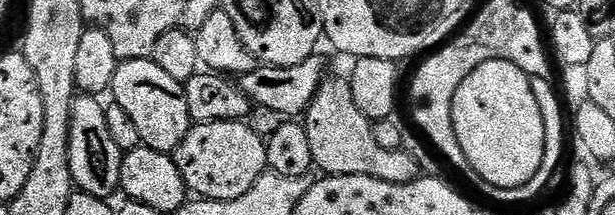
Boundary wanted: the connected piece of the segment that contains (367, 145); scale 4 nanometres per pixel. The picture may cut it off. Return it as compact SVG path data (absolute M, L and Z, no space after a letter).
M326 78L319 86L311 106L305 111L303 123L307 130L307 143L311 145L313 163L318 169L322 168L325 176L366 176L367 178L379 178L379 182L406 184L422 175L416 158L409 153L409 150L383 150L383 146L375 142L373 121L365 117L363 110L359 110L359 106L355 106L355 97L351 95L348 79Z

